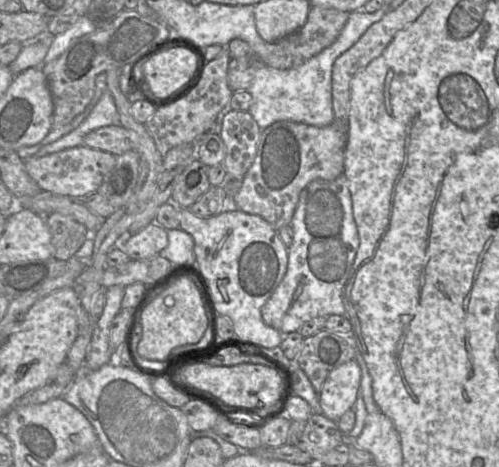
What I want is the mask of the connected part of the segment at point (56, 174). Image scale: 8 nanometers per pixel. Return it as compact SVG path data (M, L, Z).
M85 145L54 152L42 157L32 156L25 159L27 173L42 190L50 191L57 195L80 198L85 198L87 195L96 192L115 163L116 156L114 154Z

